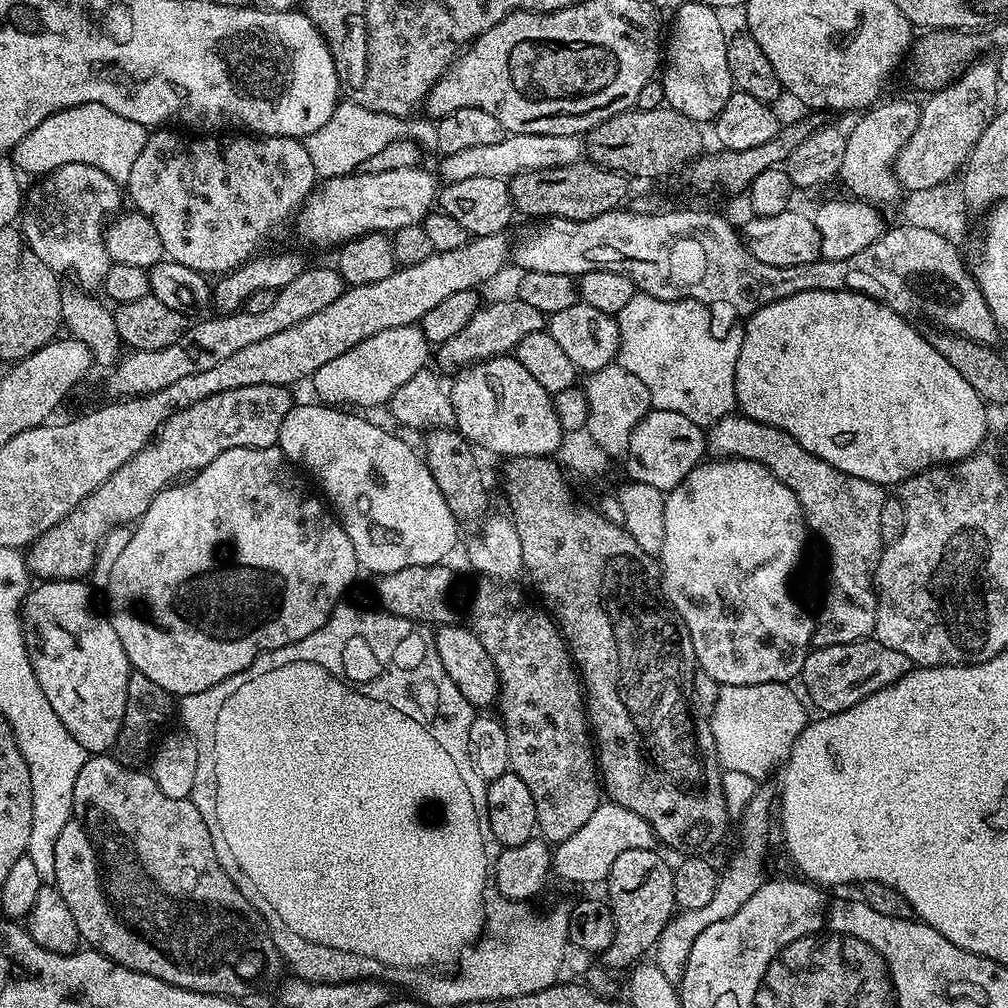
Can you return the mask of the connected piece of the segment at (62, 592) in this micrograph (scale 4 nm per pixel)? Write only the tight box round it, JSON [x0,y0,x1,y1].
[22,579,130,754]

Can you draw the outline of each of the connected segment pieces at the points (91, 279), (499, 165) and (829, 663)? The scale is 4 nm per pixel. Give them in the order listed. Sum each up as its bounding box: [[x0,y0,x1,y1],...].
[[22,164,122,293],[438,134,582,184],[802,638,913,714]]

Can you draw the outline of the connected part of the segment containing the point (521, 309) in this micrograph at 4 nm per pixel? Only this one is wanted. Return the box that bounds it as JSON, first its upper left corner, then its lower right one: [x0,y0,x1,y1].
[434,298,545,374]

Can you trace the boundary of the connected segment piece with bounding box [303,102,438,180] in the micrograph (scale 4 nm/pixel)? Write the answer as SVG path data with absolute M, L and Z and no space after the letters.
M341 102L336 105L330 120L318 126L314 134L303 137L306 154L310 154L310 162L314 162L317 177L329 180L339 176L350 176L360 169L366 158L374 158L386 146L404 141L412 141L421 149L435 149L438 142L438 130L431 119L401 118L382 114L374 110L366 110L366 106L358 106L351 102Z

